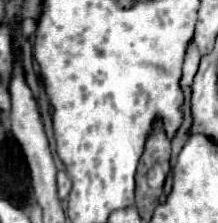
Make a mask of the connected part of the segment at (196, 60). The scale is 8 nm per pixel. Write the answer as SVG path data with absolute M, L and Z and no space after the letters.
M192 42L186 50L186 58L184 58L184 76L182 76L182 82L192 82L192 76L194 76L194 70L198 70L198 64L200 64L200 52L198 52L198 46Z

